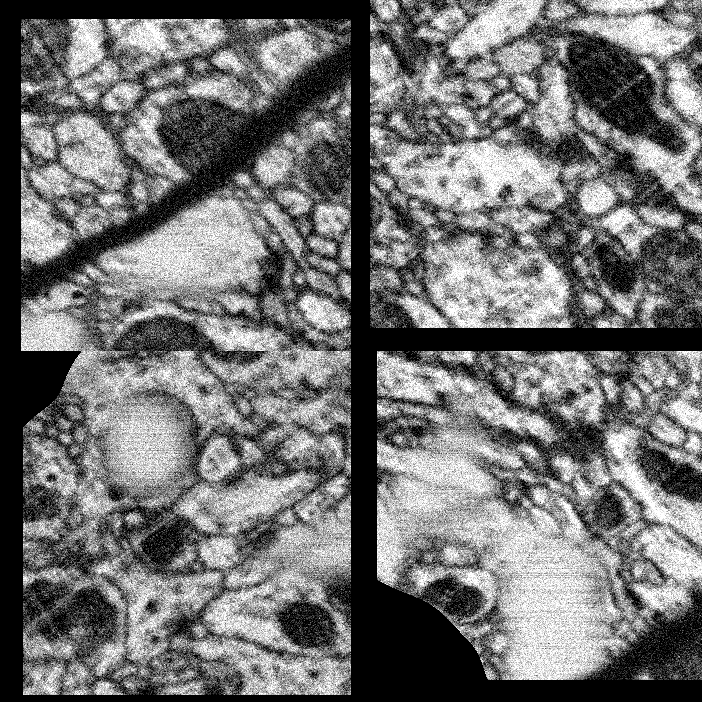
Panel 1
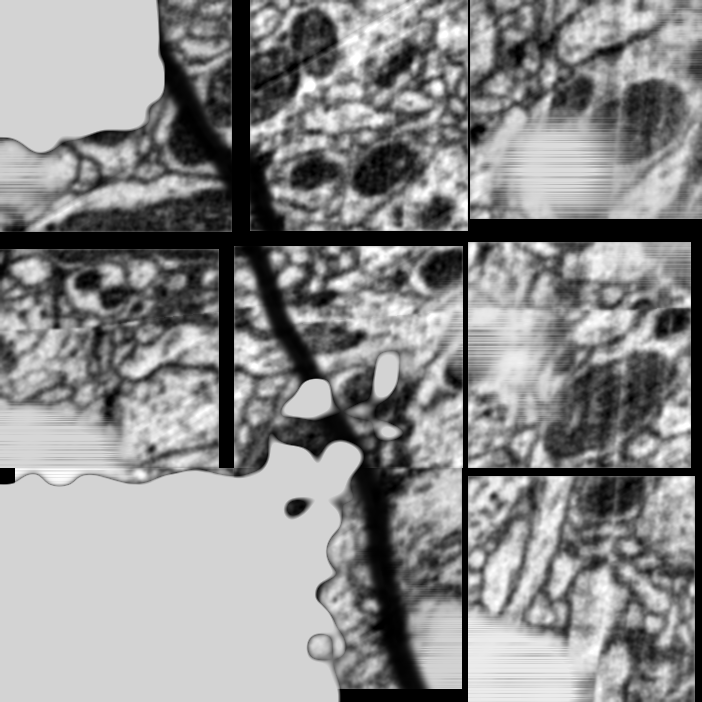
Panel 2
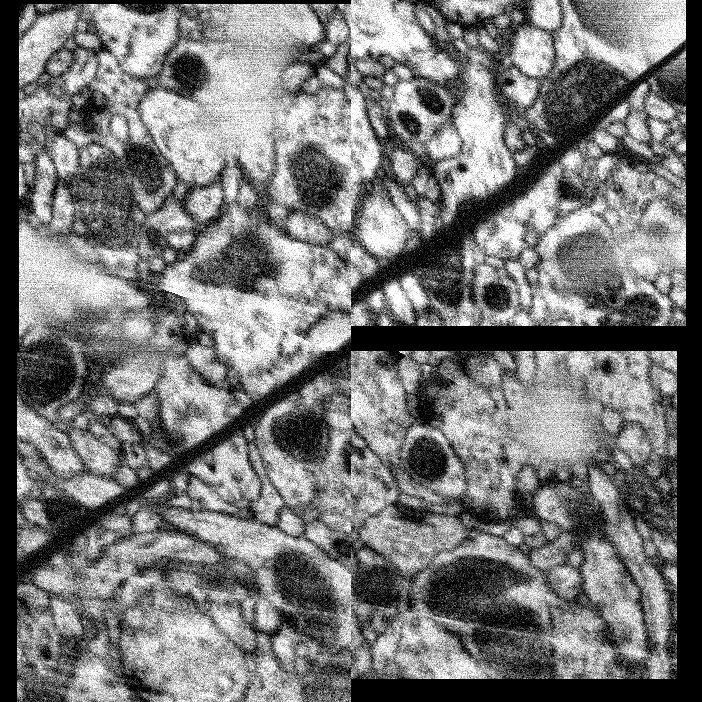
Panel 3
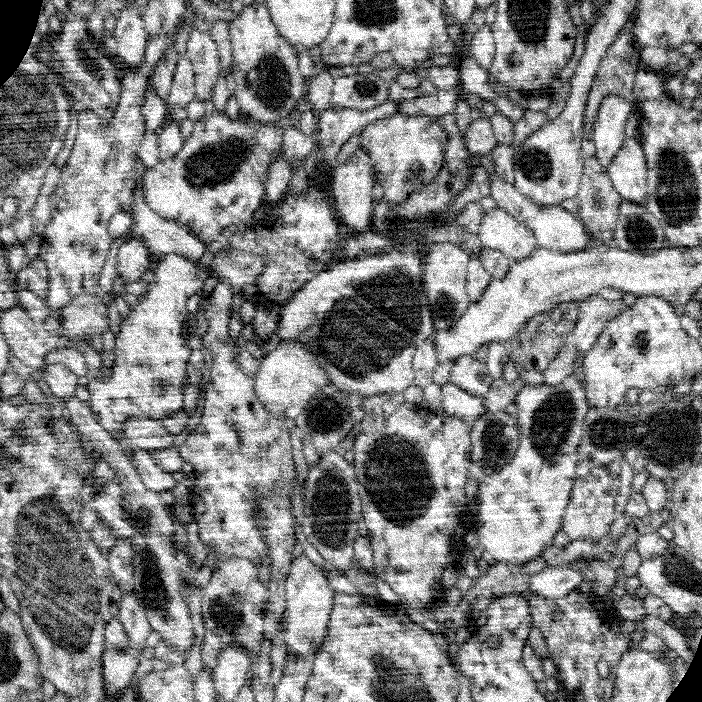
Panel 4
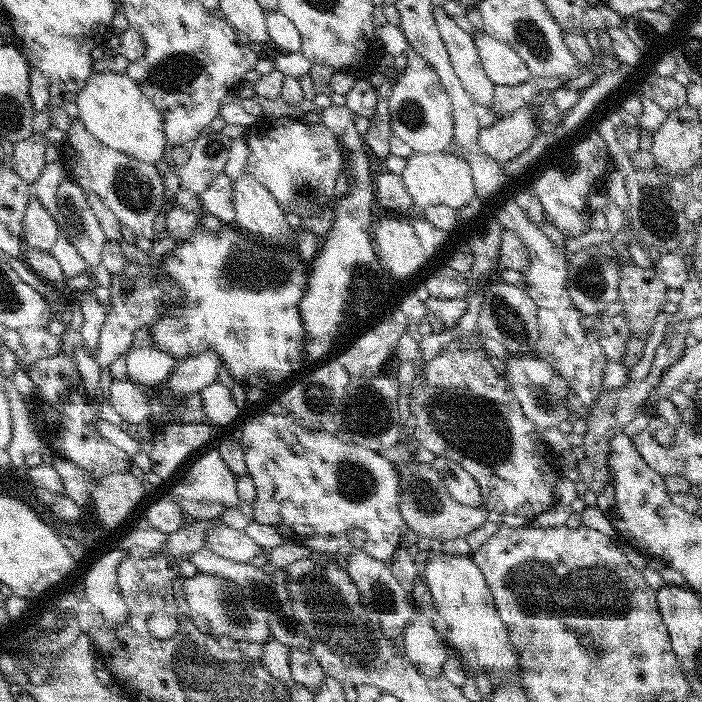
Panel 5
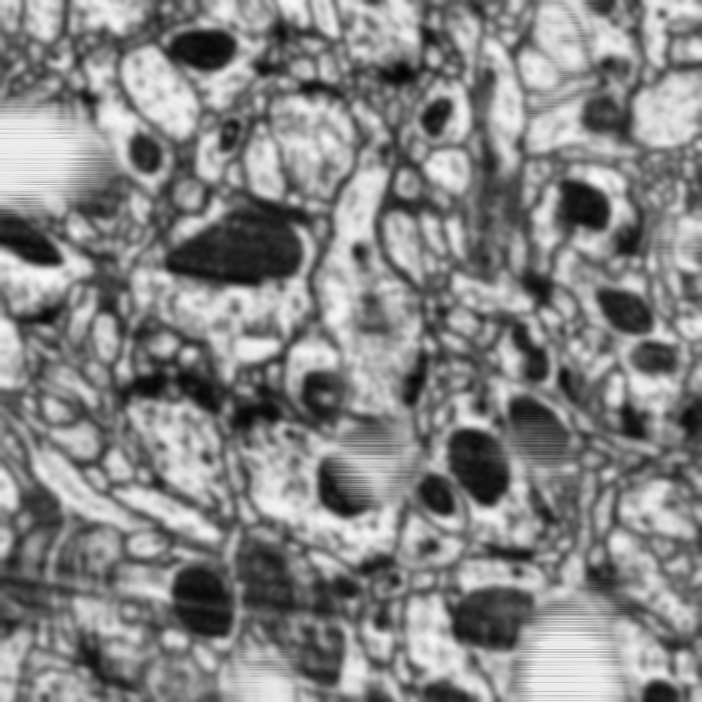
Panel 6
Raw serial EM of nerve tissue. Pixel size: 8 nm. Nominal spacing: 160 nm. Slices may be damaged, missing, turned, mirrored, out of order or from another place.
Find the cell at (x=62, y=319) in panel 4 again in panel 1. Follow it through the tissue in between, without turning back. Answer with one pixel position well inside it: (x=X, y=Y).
(x=523, y=55)

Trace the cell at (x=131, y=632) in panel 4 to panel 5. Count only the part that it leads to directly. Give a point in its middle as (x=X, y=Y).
(x=305, y=669)

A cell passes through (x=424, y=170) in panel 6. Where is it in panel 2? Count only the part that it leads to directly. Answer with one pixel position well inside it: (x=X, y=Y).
(x=144, y=275)

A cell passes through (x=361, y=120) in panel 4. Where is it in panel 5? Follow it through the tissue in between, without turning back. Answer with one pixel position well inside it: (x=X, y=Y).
(x=217, y=200)

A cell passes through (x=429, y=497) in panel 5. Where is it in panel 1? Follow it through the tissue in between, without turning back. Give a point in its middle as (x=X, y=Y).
(x=158, y=605)

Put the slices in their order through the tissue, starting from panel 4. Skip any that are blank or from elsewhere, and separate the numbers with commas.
4, 5, 6, 2, 3, 1

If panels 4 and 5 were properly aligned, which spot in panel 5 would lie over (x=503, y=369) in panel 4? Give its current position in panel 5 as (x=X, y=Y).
(x=467, y=258)

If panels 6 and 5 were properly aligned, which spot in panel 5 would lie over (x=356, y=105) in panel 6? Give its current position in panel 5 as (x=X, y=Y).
(x=329, y=119)

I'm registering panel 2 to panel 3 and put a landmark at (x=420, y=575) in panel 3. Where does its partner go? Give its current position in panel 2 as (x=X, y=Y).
(x=554, y=255)

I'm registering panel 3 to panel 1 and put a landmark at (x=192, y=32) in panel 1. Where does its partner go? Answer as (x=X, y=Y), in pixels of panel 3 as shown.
(x=250, y=253)

